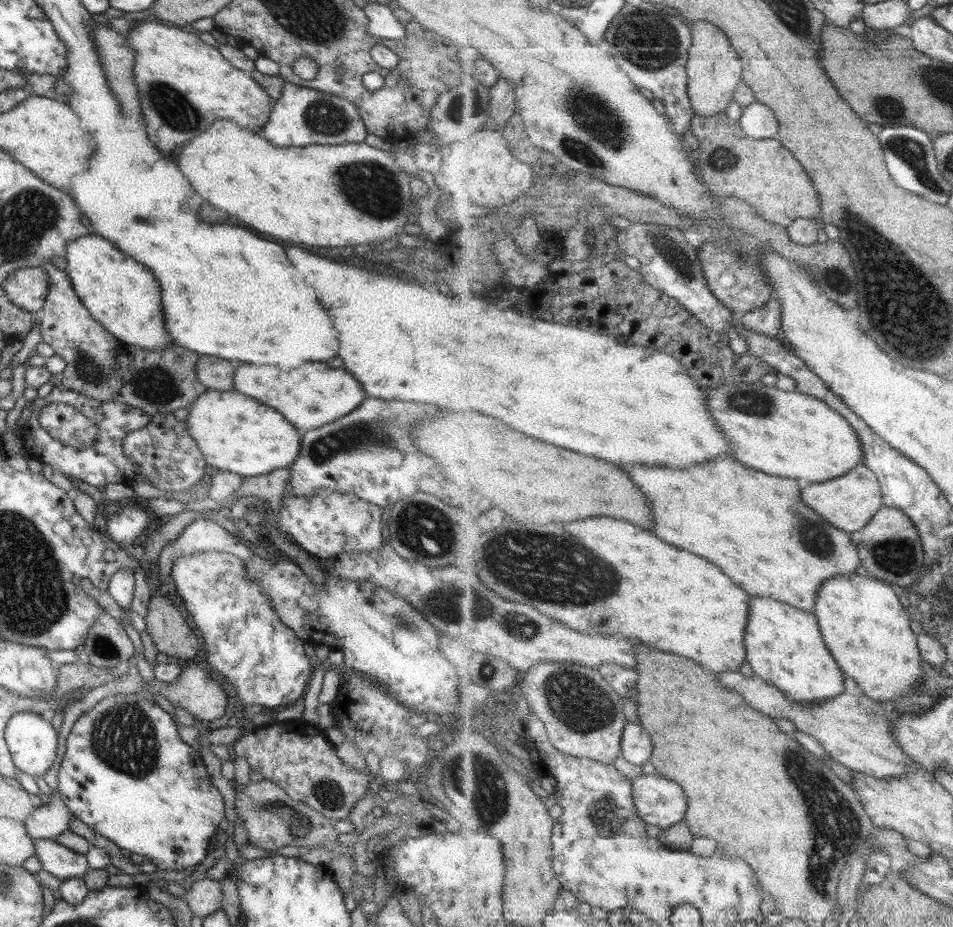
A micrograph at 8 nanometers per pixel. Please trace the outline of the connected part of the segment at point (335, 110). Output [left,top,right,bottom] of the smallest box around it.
[263,80,368,148]

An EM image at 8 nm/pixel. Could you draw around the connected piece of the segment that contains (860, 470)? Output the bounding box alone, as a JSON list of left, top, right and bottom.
[803,463,884,533]

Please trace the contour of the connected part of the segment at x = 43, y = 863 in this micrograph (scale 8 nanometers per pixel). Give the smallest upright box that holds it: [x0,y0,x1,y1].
[34,839,88,881]

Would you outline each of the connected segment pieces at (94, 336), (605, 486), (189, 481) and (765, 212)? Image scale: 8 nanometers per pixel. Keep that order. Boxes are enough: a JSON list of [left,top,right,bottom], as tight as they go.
[[39,261,122,400],[415,412,655,530],[121,413,209,492],[692,113,821,226]]

